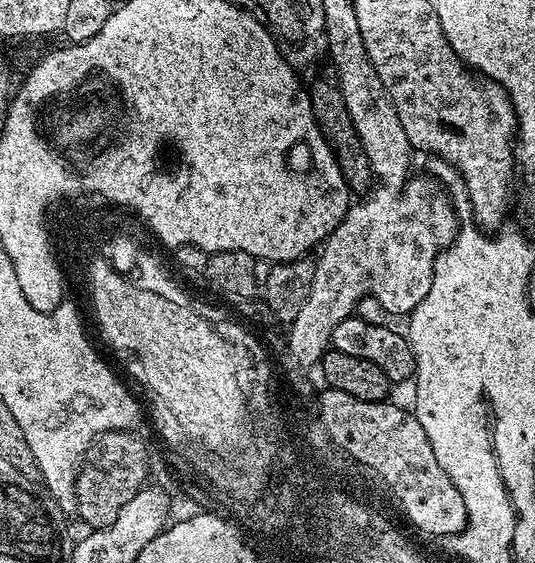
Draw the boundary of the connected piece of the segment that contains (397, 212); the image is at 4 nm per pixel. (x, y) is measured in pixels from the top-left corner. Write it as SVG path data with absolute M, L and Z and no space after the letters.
M413 175L399 190L377 187L371 194L357 200L360 201L349 207L344 221L323 241L320 257L314 260L316 269L310 294L291 317L290 324L308 324L308 328L304 328L304 332L308 332L308 340L312 340L312 336L320 336L320 340L331 341L334 326L353 315L359 301L366 296L376 298L388 314L407 317L422 298L430 294L436 260L457 235L458 224L456 228L452 200L444 193L443 186L428 176Z

